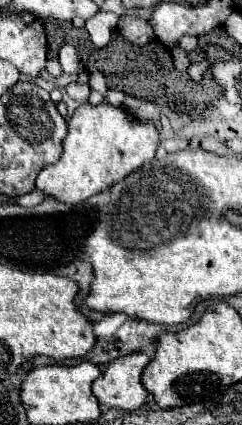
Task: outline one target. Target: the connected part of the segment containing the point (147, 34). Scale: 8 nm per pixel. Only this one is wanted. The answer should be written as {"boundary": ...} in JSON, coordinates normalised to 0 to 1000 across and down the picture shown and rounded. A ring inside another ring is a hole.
{"boundary":[[[496,38],[488,71],[521,94],[537,94],[545,104],[570,104],[570,108],[595,108],[620,94],[636,94],[636,71],[628,71],[620,52],[579,38]]]}

